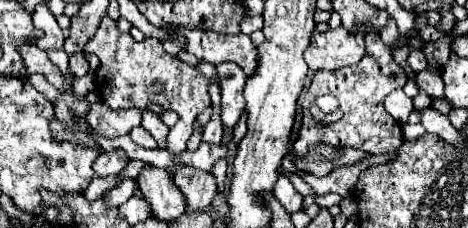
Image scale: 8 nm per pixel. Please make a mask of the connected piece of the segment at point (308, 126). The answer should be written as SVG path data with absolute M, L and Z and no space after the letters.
M367 33L365 35L365 57L357 65L341 67L337 71L321 69L313 75L313 81L305 95L315 95L315 91L331 93L338 100L339 107L343 111L343 118L339 123L319 127L309 117L309 111L307 111L311 101L303 103L305 113L303 113L299 137L291 147L293 155L303 157L305 151L309 151L313 145L319 145L319 143L333 145L335 149L355 147L361 151L369 151L369 155L395 155L403 143L403 129L401 129L401 123L385 111L383 101L391 91L401 89L405 83L407 83L405 71L393 61L391 49L381 41L379 33Z

